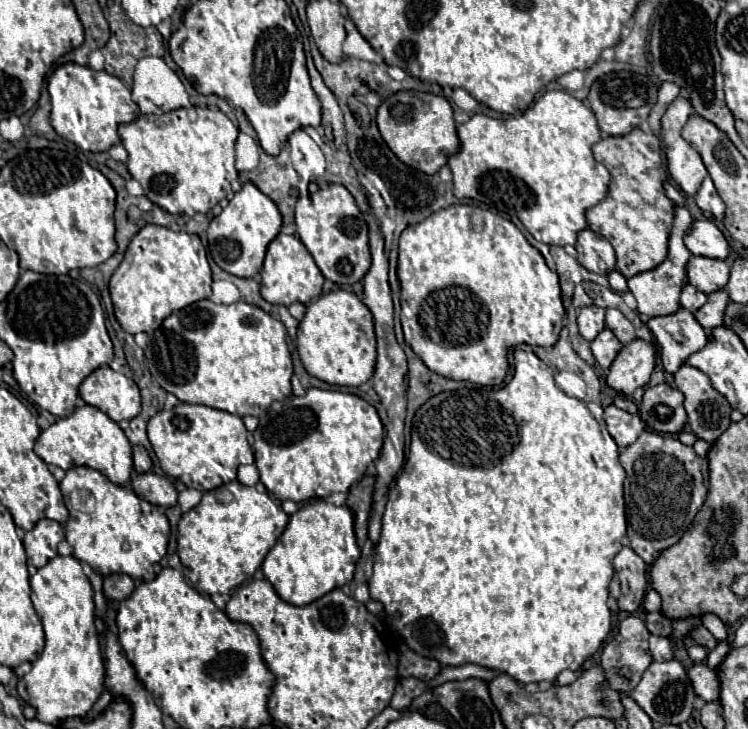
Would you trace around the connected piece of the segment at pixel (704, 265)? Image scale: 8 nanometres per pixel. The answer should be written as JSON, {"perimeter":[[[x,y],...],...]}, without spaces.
{"perimeter":[[[691,257],[687,263],[689,283],[705,295],[719,291],[729,281],[729,267],[725,261],[709,257]]]}

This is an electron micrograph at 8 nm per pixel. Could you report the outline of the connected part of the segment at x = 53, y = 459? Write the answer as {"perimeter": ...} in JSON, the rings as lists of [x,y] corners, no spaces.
{"perimeter":[[[83,405],[75,409],[69,417],[57,419],[51,427],[41,431],[37,443],[35,443],[35,453],[49,465],[57,465],[61,469],[71,469],[71,467],[91,467],[101,471],[109,481],[117,485],[129,483],[131,469],[133,469],[133,455],[131,455],[131,443],[127,441],[125,433],[119,429],[119,425],[109,419],[103,411],[91,405]]]}

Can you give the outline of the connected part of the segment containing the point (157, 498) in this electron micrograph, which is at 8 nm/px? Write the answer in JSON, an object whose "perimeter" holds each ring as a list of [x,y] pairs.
{"perimeter":[[[153,471],[135,475],[131,479],[131,489],[137,493],[137,497],[153,505],[159,505],[159,507],[177,505],[177,489],[173,487],[173,483],[167,477],[157,475]]]}

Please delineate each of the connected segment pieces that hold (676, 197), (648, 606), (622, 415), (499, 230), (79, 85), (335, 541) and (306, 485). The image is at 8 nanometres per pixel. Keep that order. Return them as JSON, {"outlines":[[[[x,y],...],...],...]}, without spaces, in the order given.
{"outlines":[[[[667,178],[663,180],[663,187],[667,196],[672,200],[675,206],[684,205],[685,198],[683,194],[677,189],[675,189]]],[[[650,589],[643,600],[643,608],[646,612],[658,612],[661,609],[661,597],[654,590]]],[[[607,405],[603,417],[605,417],[605,423],[607,423],[609,435],[615,439],[615,443],[621,449],[625,449],[627,445],[635,443],[635,439],[645,429],[645,423],[641,421],[641,417],[637,413],[617,409],[615,405]]],[[[451,205],[447,209],[441,209],[437,213],[431,213],[425,221],[417,225],[409,225],[399,238],[399,250],[397,261],[397,277],[401,286],[401,324],[404,339],[411,345],[411,349],[419,355],[419,359],[437,375],[443,375],[447,379],[457,379],[457,381],[471,381],[477,385],[487,385],[487,387],[497,387],[503,383],[507,375],[507,351],[513,345],[527,343],[527,345],[541,345],[541,347],[553,347],[559,339],[559,331],[563,327],[563,303],[561,303],[561,289],[559,289],[559,279],[557,273],[551,271],[543,259],[543,255],[529,245],[525,235],[509,221],[503,219],[491,211],[473,207],[473,205]]],[[[77,63],[59,65],[49,81],[47,89],[51,95],[51,125],[67,141],[75,143],[83,151],[107,151],[119,143],[117,127],[131,123],[139,117],[139,109],[131,99],[131,89],[107,71],[93,71]]],[[[317,499],[317,501],[305,503],[295,515],[291,515],[283,535],[279,537],[279,541],[273,545],[273,549],[267,553],[263,561],[263,573],[283,601],[291,605],[309,605],[315,599],[323,597],[325,593],[351,583],[359,555],[361,555],[361,549],[357,547],[357,541],[355,541],[353,513],[349,511],[349,507],[345,505],[337,507],[333,503]]],[[[307,389],[303,397],[287,397],[281,403],[271,405],[253,431],[255,465],[261,475],[261,483],[279,501],[291,499],[303,503],[313,498],[327,497],[335,492],[347,493],[351,485],[363,477],[367,465],[379,457],[383,445],[383,423],[373,405],[365,399],[341,391]]]]}

